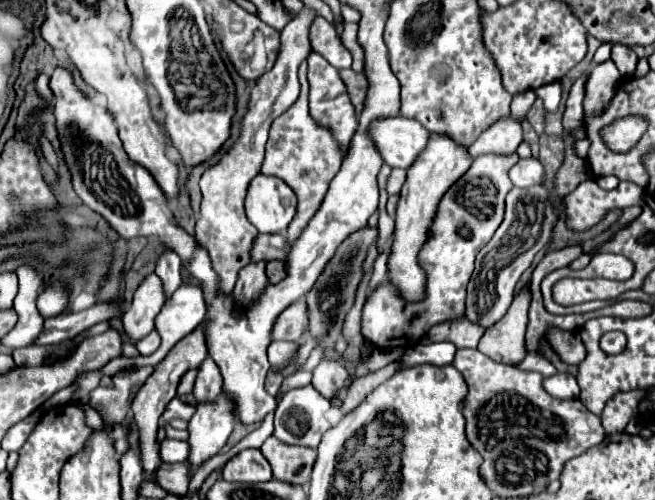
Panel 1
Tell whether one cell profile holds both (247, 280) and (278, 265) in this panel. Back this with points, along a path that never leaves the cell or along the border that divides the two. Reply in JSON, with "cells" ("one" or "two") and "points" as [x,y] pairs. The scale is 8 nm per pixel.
{"cells":"two","points":[[267,261],[265,273],[268,277],[269,283]]}

